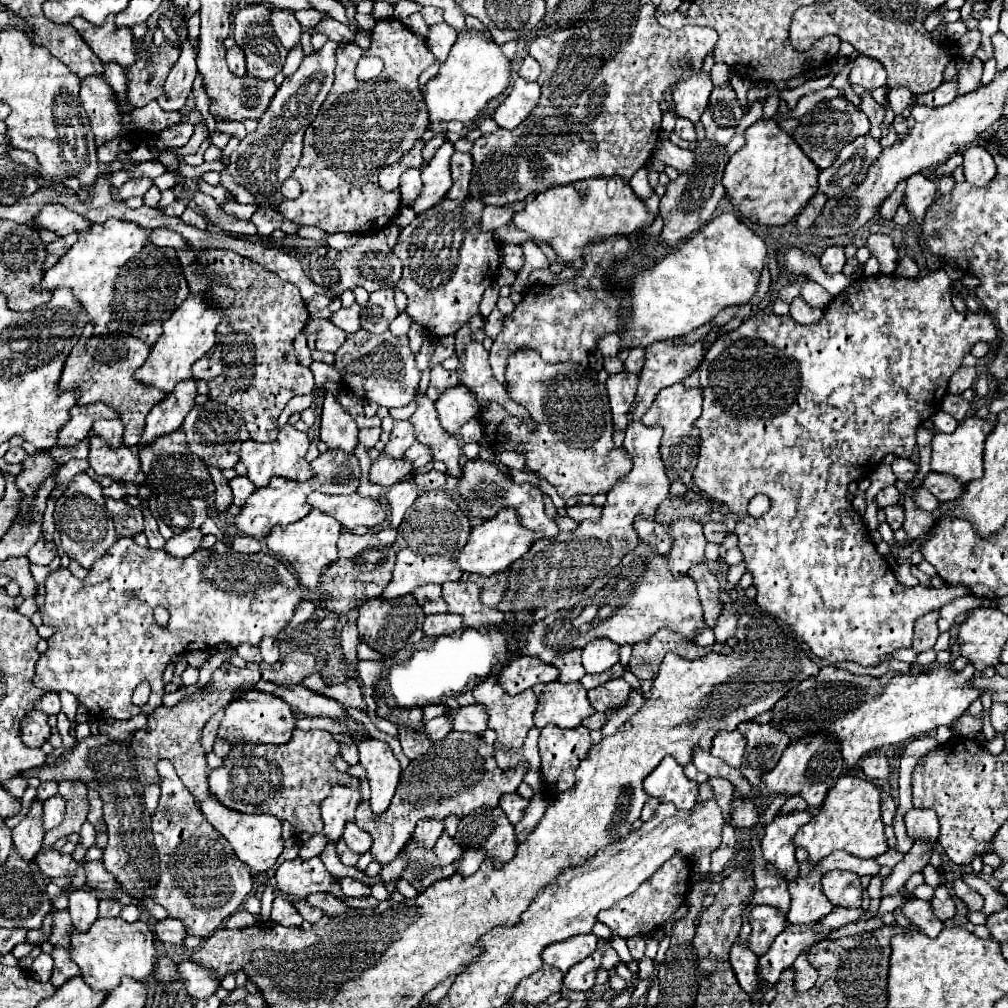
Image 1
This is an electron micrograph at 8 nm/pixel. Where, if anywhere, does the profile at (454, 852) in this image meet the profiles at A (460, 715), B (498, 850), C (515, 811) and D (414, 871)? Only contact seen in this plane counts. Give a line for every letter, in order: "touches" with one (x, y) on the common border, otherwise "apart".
A: apart
B: touches (458, 843)
C: apart
D: touches (438, 863)

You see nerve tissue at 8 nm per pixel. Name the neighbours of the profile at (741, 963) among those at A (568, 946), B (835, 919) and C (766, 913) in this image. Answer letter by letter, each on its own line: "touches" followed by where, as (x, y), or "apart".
A: apart
B: touches (756, 970)
C: touches (752, 950)

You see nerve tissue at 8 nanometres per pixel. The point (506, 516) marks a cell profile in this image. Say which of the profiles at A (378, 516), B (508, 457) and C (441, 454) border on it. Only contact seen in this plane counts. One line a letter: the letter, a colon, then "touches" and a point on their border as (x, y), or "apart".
A: apart
B: apart
C: apart

